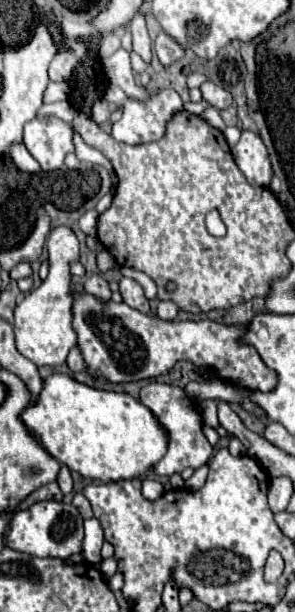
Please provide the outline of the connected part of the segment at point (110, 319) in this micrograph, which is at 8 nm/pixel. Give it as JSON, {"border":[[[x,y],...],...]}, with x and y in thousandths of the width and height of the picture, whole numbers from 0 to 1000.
{"border":[[[251,479],[251,541],[264,544],[264,567],[285,580],[298,606],[325,619],[359,619],[373,626],[434,626],[434,623],[475,623],[475,619],[508,619],[563,609],[597,590],[631,587],[651,590],[678,600],[725,600],[732,613],[759,623],[780,623],[793,629],[834,632],[834,636],[881,636],[881,639],[915,639],[929,636],[936,613],[915,606],[881,580],[861,574],[847,564],[814,564],[807,554],[827,541],[827,531],[746,531],[725,525],[549,525],[522,515],[488,515],[427,495],[386,495],[386,492],[346,492],[292,479]]]}

